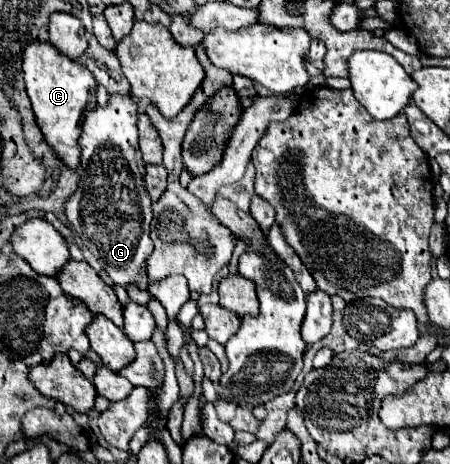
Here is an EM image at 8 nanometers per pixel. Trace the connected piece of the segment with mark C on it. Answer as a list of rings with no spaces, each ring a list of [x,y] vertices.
[[[36,40],[24,50],[24,80],[46,142],[56,150],[62,162],[66,162],[70,168],[76,168],[80,164],[78,140],[82,134],[84,110],[96,108],[96,78],[86,66],[70,60],[62,52],[56,52],[50,42]]]

